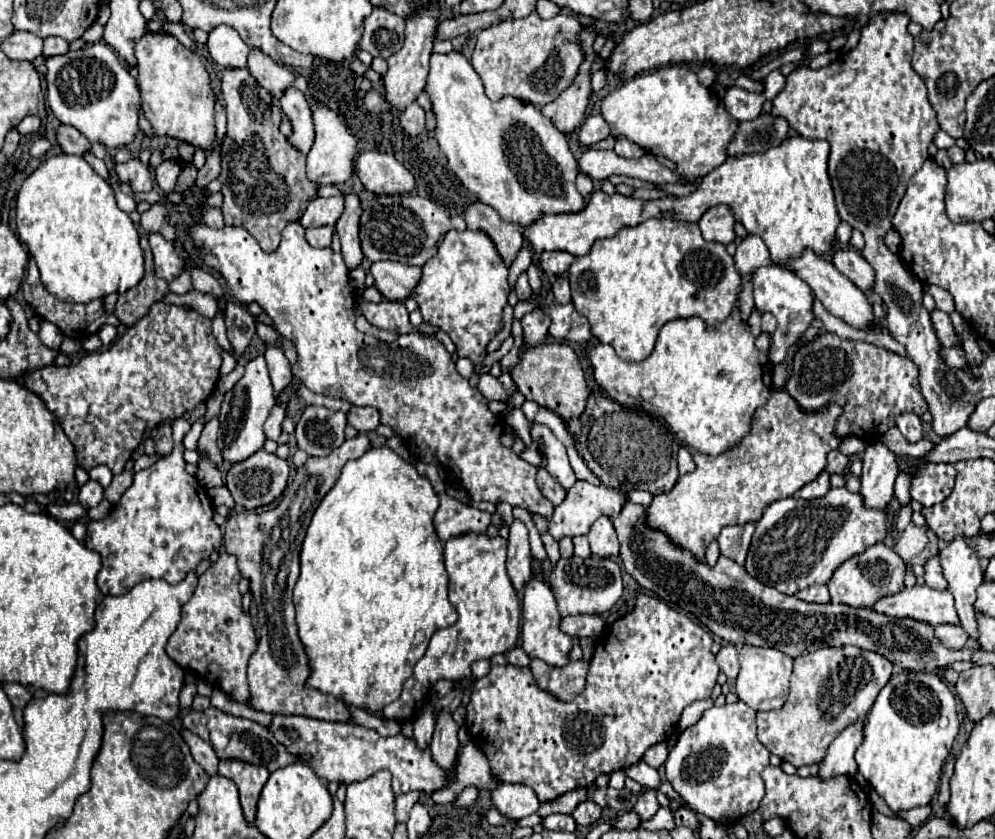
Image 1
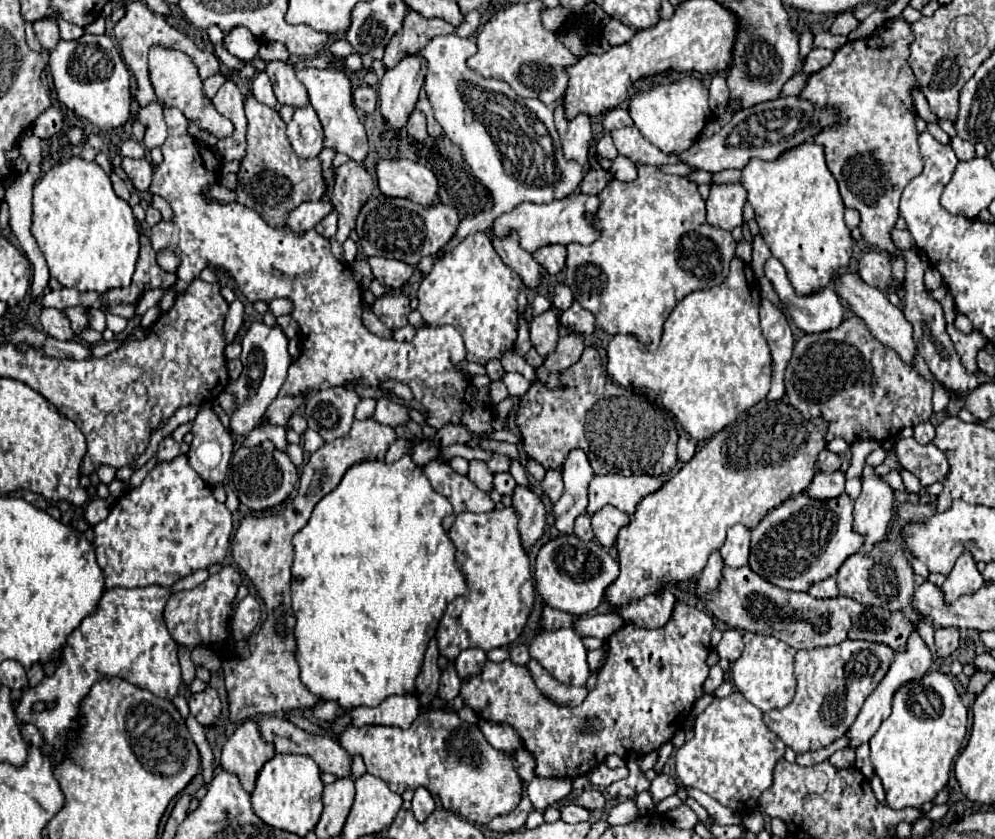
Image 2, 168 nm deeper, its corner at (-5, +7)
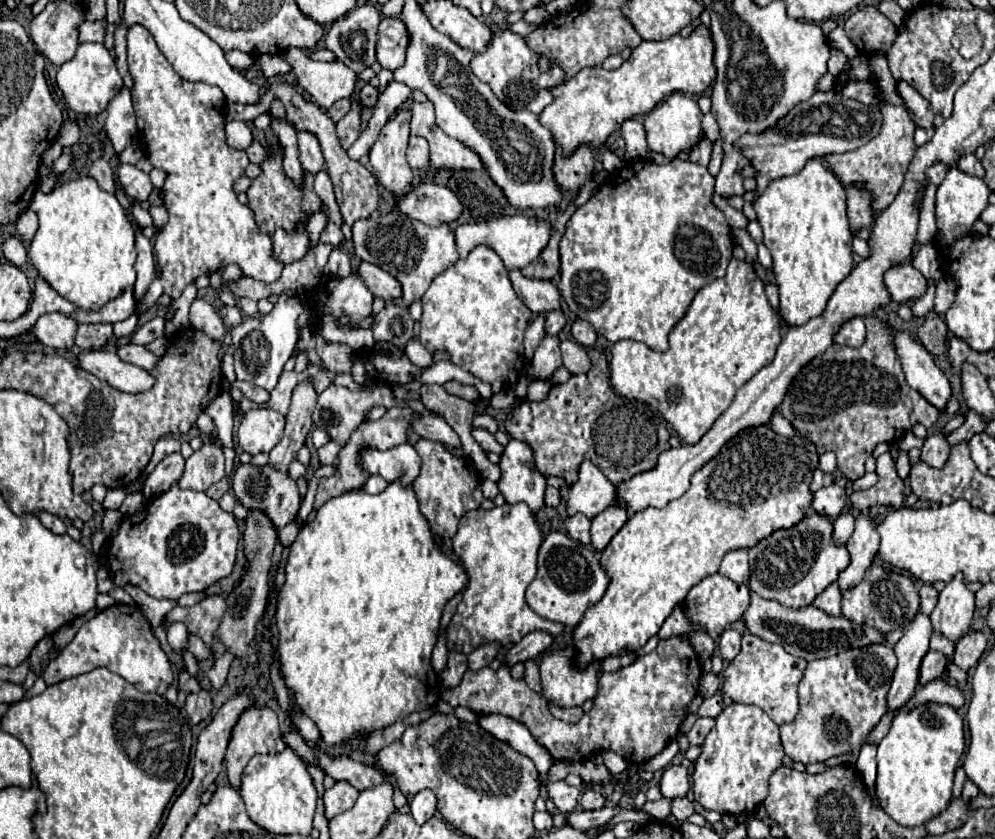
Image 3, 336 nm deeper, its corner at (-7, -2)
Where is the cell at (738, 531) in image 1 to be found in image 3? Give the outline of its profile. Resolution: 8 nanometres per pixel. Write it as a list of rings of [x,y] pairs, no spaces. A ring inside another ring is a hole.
[[[730,550],[720,564],[720,574],[738,584],[748,586],[748,572],[748,550]]]

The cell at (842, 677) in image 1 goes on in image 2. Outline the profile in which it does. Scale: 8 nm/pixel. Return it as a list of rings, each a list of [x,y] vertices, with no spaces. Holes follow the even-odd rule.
[[[842,641],[834,647],[800,649],[794,663],[798,679],[796,695],[784,709],[774,709],[764,715],[768,729],[774,731],[784,745],[792,747],[796,755],[824,749],[846,735],[866,697],[878,687],[892,661],[894,651],[888,645],[870,641]]]

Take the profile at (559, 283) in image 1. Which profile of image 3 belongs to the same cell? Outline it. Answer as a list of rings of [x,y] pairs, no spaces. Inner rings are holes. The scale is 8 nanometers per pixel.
[[[552,310],[546,314],[546,334],[558,334],[566,324],[566,316],[562,310]]]

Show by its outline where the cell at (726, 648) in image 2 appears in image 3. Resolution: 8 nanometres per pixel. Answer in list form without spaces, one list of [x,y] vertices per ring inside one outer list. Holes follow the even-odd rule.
[[[724,630],[718,642],[720,656],[728,662],[734,660],[740,654],[740,640],[742,640],[742,634],[738,630]]]

